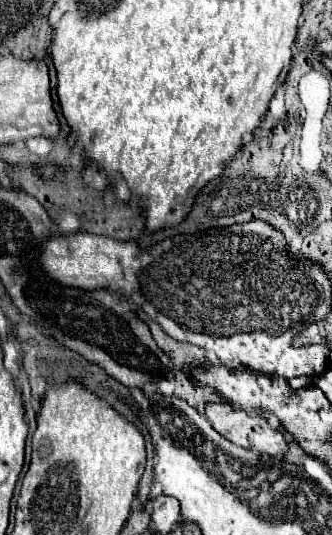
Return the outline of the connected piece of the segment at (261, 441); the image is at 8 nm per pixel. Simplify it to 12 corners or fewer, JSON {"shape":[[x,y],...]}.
{"shape":[[207,404],[211,426],[237,446],[269,456],[289,452],[261,414]]}

